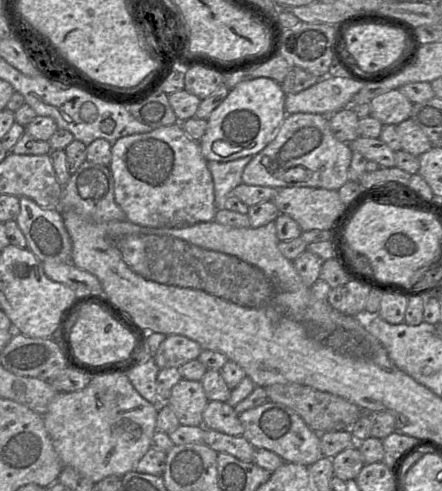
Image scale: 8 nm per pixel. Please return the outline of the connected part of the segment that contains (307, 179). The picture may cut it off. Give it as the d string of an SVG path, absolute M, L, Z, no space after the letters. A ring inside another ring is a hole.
M313 113L287 114L274 138L244 168L242 183L274 188L314 187L337 190L348 179L353 151L339 141L329 127L329 116Z

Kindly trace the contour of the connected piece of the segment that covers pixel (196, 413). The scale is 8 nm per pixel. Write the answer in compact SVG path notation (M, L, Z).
M181 379L172 388L166 403L172 408L180 425L202 426L203 412L208 402L200 381Z

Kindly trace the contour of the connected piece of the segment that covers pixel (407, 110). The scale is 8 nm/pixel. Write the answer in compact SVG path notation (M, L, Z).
M393 89L374 97L370 101L371 116L383 125L398 125L410 118L413 103L400 92Z

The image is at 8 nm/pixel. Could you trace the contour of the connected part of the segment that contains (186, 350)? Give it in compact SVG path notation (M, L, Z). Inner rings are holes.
M169 335L158 347L154 360L159 369L178 368L196 360L202 351L198 343L184 336Z

